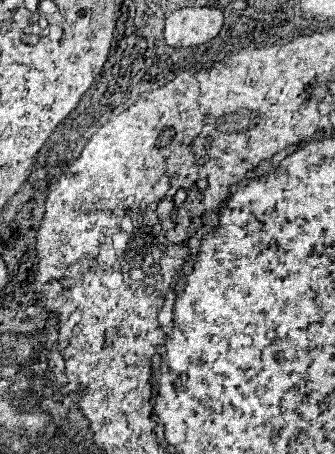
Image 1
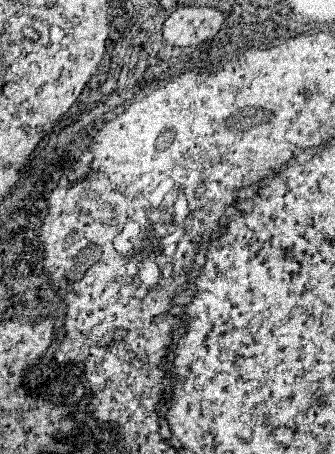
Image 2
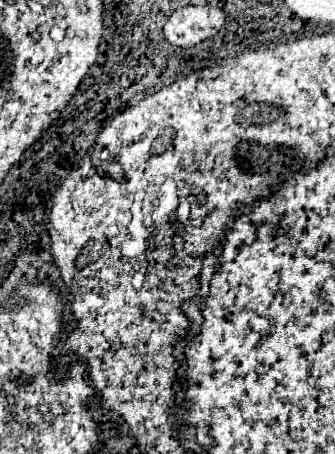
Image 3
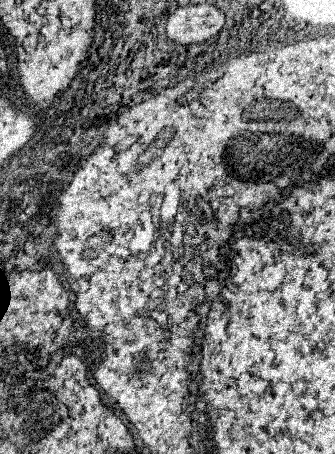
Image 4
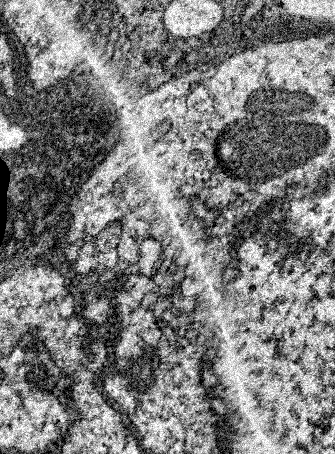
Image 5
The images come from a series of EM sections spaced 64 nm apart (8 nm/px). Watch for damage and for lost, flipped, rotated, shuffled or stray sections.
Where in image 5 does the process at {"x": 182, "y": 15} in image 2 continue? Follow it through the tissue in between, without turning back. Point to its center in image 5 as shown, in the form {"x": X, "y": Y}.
{"x": 189, "y": 16}

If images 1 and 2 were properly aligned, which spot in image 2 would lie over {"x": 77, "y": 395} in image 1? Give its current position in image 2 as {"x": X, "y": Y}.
{"x": 77, "y": 395}

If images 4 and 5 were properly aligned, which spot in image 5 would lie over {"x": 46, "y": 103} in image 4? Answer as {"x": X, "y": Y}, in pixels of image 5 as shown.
{"x": 49, "y": 109}

